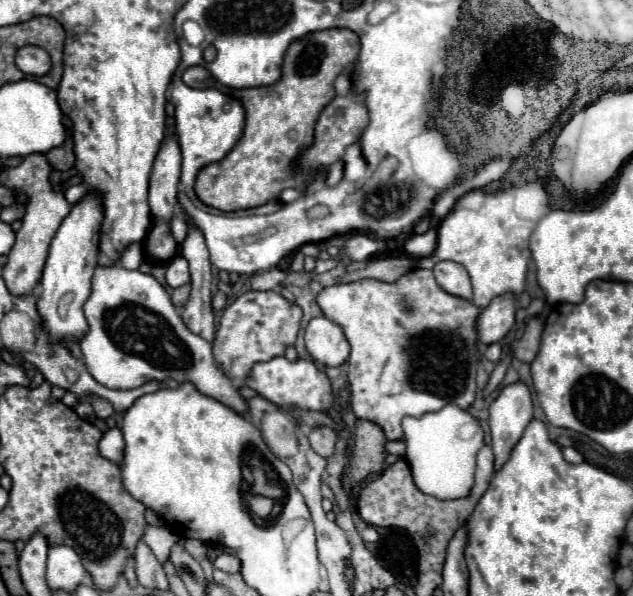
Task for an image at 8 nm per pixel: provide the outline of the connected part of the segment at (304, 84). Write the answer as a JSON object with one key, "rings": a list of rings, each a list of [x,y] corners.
{"rings":[[[332,28],[332,30],[312,32],[288,46],[286,56],[284,56],[286,64],[282,68],[282,78],[276,84],[262,86],[262,88],[232,90],[232,96],[238,98],[246,110],[246,126],[244,126],[242,138],[234,144],[234,148],[222,160],[212,162],[198,172],[194,192],[200,198],[200,202],[204,202],[206,206],[224,210],[224,212],[232,212],[232,210],[256,208],[270,200],[276,200],[284,188],[304,188],[312,180],[312,176],[294,174],[290,164],[292,164],[294,156],[312,142],[314,122],[316,122],[320,110],[336,96],[334,86],[332,86],[334,78],[344,68],[352,66],[352,62],[358,56],[358,50],[360,50],[360,40],[352,30]]]}

